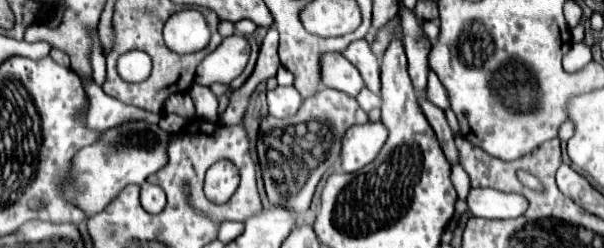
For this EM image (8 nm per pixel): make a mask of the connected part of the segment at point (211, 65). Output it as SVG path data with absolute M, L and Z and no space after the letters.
M231 35L223 39L223 43L199 63L195 81L205 87L209 87L211 83L229 85L235 77L243 73L247 61L249 43L245 41L245 37Z

